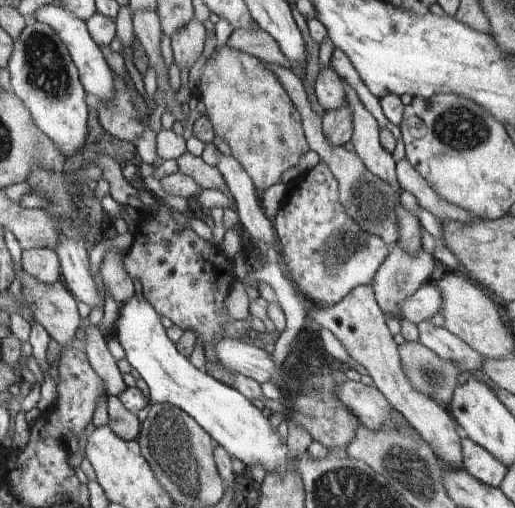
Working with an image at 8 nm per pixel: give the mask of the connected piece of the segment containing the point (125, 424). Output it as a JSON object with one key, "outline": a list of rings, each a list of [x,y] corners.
{"outline":[[[107,396],[108,427],[124,440],[136,440],[140,433],[142,416],[128,411],[118,396]]]}

